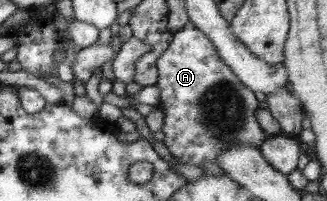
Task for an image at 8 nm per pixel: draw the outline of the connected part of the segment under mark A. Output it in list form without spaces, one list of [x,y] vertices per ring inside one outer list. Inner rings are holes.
[[[187,21],[179,31],[173,34],[171,42],[156,60],[157,80],[154,84],[159,91],[157,108],[163,111],[163,145],[172,157],[182,164],[201,167],[205,162],[216,162],[221,147],[249,145],[259,147],[265,138],[261,128],[255,122],[257,100],[253,91],[248,88],[233,71],[224,63],[213,43],[203,31]]]

